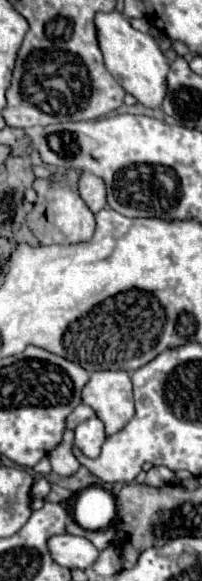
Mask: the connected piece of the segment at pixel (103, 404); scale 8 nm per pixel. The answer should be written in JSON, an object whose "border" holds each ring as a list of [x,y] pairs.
{"border":[[[122,370],[94,372],[82,390],[82,400],[96,410],[96,416],[104,422],[108,436],[126,426],[134,416],[130,376]]]}

